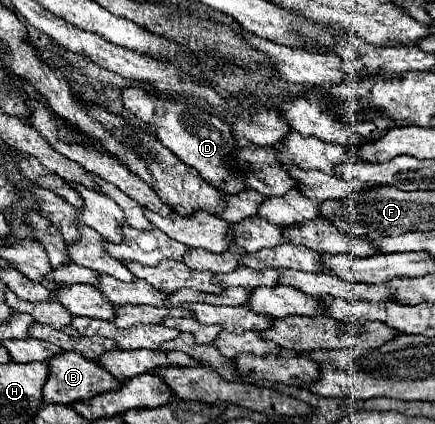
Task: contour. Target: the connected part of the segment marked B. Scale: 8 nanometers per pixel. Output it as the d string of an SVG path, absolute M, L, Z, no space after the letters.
M65 351L63 355L57 355L47 363L51 367L51 375L47 379L47 387L43 389L43 397L47 403L59 403L59 405L71 405L75 401L87 401L101 393L117 391L123 383L113 377L105 367L101 367L97 361L89 361L79 351Z

